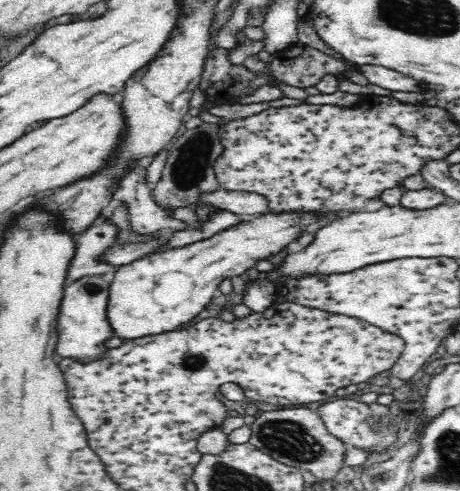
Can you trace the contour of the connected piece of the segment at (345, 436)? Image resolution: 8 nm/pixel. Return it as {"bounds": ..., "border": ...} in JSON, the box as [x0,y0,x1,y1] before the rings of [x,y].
{"bounds":[314,400,396,452],"border":[[[336,400],[321,403],[314,410],[321,416],[330,434],[344,444],[364,448],[370,452],[382,452],[396,440],[396,426],[390,426],[390,410],[382,404],[362,404],[356,400]]]}

